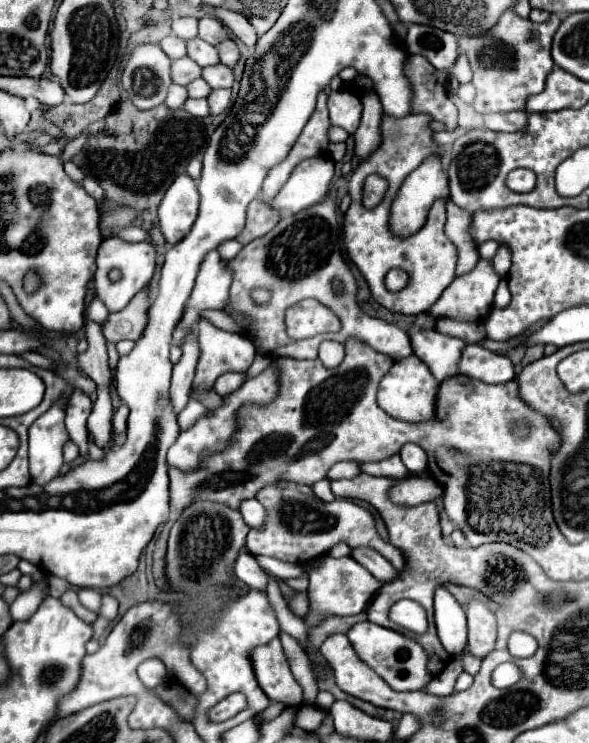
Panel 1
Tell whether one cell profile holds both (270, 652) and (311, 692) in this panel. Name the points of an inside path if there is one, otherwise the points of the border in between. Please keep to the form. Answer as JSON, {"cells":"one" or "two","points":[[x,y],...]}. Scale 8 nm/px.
{"cells":"two","points":[[279,636],[291,673],[293,674],[295,681],[297,681],[297,683],[299,683],[299,685],[302,687],[302,704]]}

